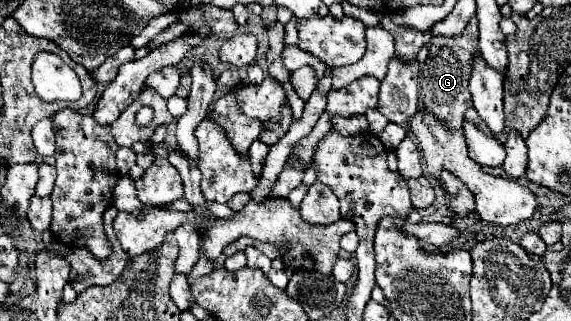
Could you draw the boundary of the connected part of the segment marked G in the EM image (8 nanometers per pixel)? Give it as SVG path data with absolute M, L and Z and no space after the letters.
M472 17L464 29L464 33L456 37L432 37L428 43L428 59L424 61L420 69L420 91L422 91L422 103L428 111L434 115L440 115L448 127L462 127L466 109L472 107L472 97L468 91L468 79L470 79L470 67L474 53L478 51L478 19Z

